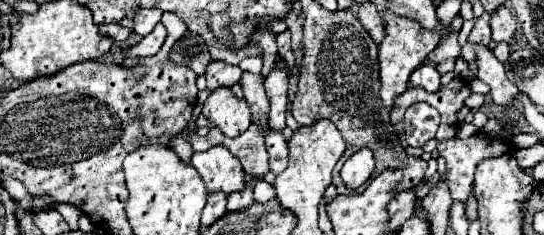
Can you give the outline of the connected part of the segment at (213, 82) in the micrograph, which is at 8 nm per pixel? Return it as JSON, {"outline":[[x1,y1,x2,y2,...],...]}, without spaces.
{"outline":[[211,60,209,66,207,66,207,88,213,90,213,88,219,88,219,86,233,86,241,80,241,74,243,70,239,66,231,66,223,60]]}

